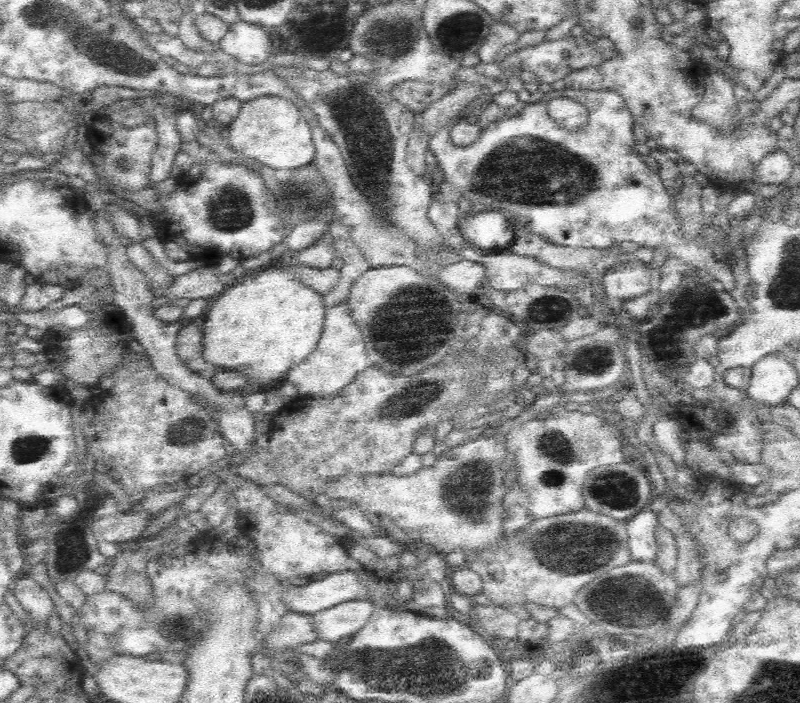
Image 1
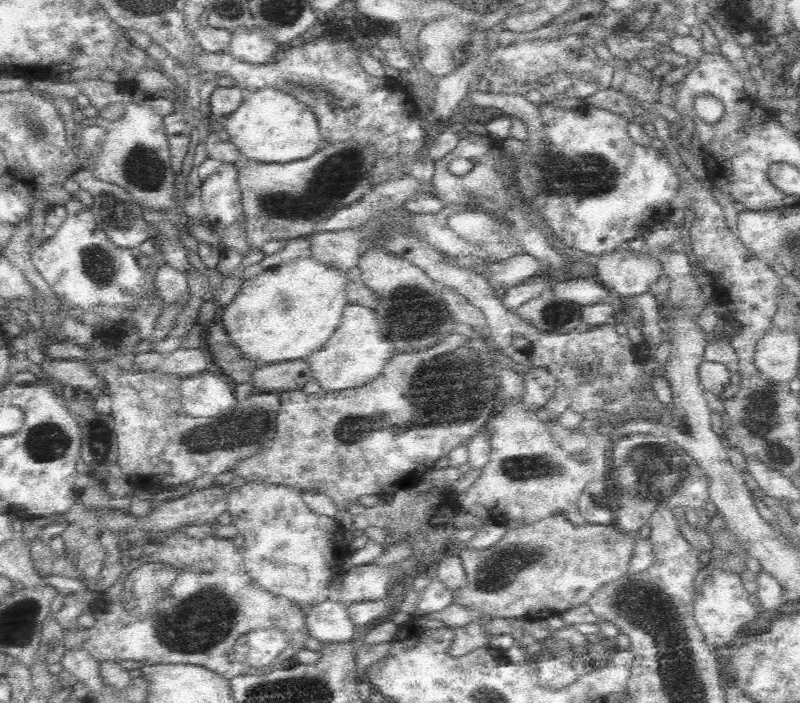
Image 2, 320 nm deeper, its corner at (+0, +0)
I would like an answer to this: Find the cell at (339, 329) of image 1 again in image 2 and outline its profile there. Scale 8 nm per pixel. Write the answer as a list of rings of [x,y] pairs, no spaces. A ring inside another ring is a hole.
[[[346,306],[340,318],[336,332],[324,347],[306,358],[313,379],[328,392],[344,391],[372,382],[396,354],[392,342],[380,332],[374,310],[364,306]]]

